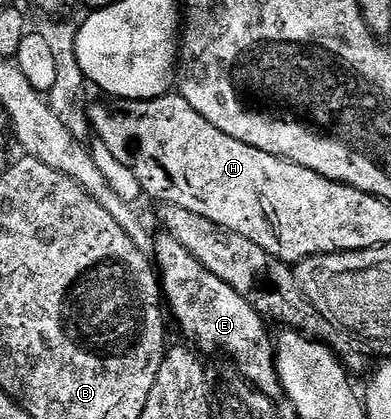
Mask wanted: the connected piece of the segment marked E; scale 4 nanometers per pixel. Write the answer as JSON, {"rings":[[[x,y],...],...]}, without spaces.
{"rings":[[[160,232],[155,235],[154,266],[158,271],[163,301],[166,303],[170,314],[170,309],[172,309],[172,314],[176,317],[176,322],[180,325],[181,332],[189,338],[187,341],[189,343],[197,342],[197,344],[192,344],[199,347],[201,351],[203,351],[202,349],[225,350],[233,358],[229,359],[235,363],[247,382],[252,383],[257,390],[261,390],[267,398],[273,400],[283,399],[284,389],[280,383],[278,372],[276,371],[274,338],[271,333],[268,335],[269,323],[265,317],[260,315],[234,288],[230,288],[230,285],[226,284],[225,281],[218,279],[214,276],[214,273],[208,271],[206,267],[203,267],[174,236],[168,233]]]}

